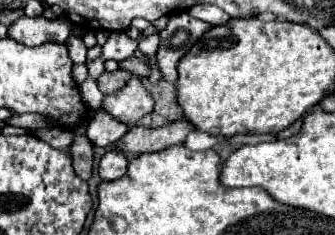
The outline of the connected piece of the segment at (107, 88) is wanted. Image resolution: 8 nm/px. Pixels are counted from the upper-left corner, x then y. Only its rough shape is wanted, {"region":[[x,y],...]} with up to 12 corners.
{"region":[[103,72],[99,90],[117,94],[129,82],[129,72]]}

